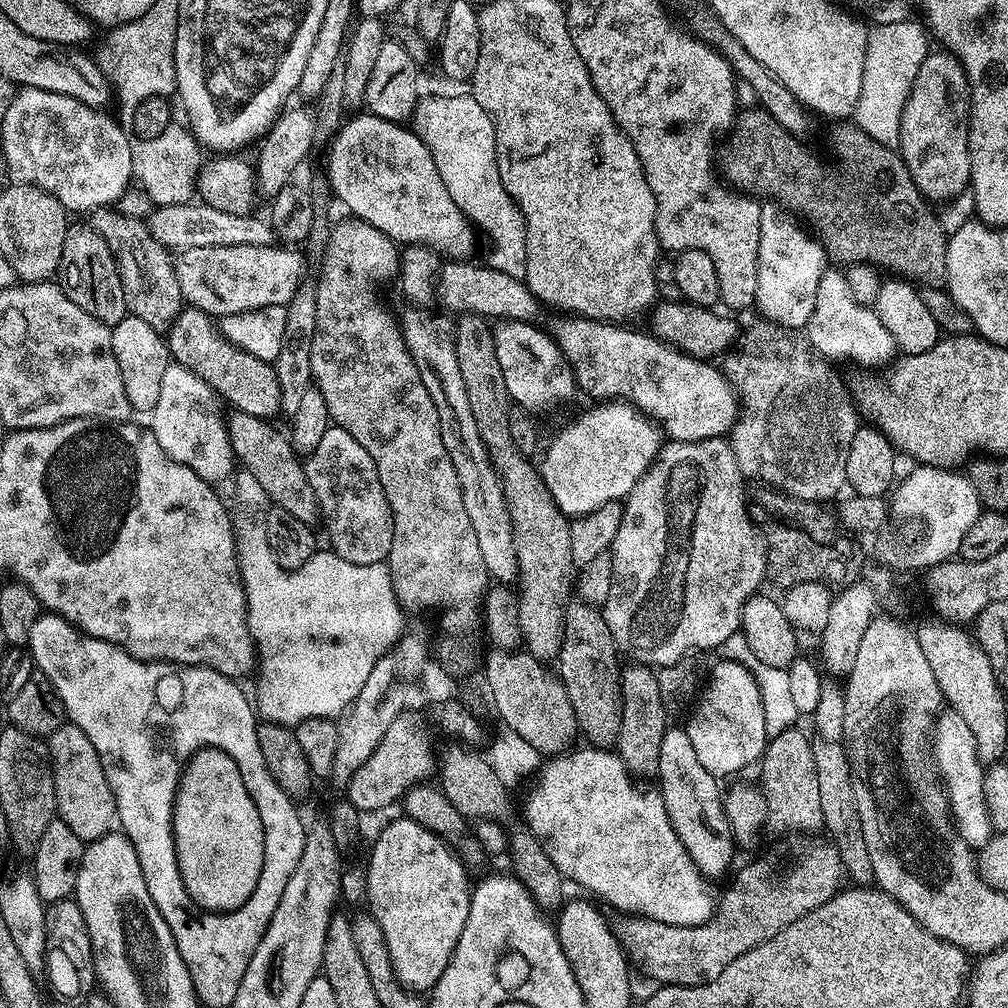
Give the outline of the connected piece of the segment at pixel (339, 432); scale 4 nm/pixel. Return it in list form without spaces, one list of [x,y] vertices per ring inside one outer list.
[[[330,426],[326,434],[322,434],[322,442],[307,453],[303,465],[317,499],[319,519],[324,522],[332,543],[329,544],[331,551],[346,558],[346,562],[385,563],[390,554],[390,542],[394,542],[394,522],[382,482],[378,482],[376,463],[366,446],[350,438],[346,430]]]

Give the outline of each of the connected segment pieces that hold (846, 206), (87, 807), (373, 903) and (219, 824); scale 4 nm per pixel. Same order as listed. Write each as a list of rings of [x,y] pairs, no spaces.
[[[760,106],[745,108],[735,117],[734,123],[731,125],[730,131],[727,133],[728,141],[718,148],[718,172],[721,177],[735,191],[753,198],[771,198],[781,208],[795,214],[801,221],[810,223],[816,227],[815,235],[818,237],[820,244],[823,245],[827,259],[836,266],[847,266],[850,264],[873,264],[875,268],[883,270],[885,273],[891,274],[896,278],[903,278],[909,282],[919,282],[924,286],[936,286],[944,280],[946,274],[946,246],[948,245],[949,233],[944,232],[944,228],[940,225],[938,217],[932,213],[933,205],[924,199],[924,196],[918,190],[918,186],[914,186],[914,178],[910,178],[910,170],[906,170],[906,162],[902,159],[896,148],[887,148],[878,142],[874,142],[874,138],[870,138],[870,134],[866,134],[854,122],[840,122],[836,129],[832,132],[832,152],[836,155],[836,164],[823,164],[806,145],[803,144],[799,135],[792,135],[774,120],[770,113],[765,112]]]
[[[71,722],[61,723],[59,728],[53,730],[46,744],[48,756],[52,759],[50,776],[54,781],[55,811],[59,819],[64,820],[80,840],[91,842],[102,839],[110,832],[113,827],[111,824],[116,820],[116,799],[108,785],[98,750],[94,750],[84,731]]]
[[[407,818],[399,819],[390,821],[372,844],[372,853],[368,856],[368,876],[366,875],[367,911],[376,919],[378,926],[382,926],[386,950],[390,954],[398,982],[409,992],[428,994],[438,978],[442,978],[450,958],[456,953],[458,938],[462,938],[466,914],[472,901],[469,873],[456,853],[439,836],[418,826],[418,822]]]
[[[210,746],[189,759],[177,785],[173,822],[178,825],[180,862],[188,892],[204,896],[203,906],[209,908],[241,908],[261,877],[265,838],[258,808],[227,751]]]

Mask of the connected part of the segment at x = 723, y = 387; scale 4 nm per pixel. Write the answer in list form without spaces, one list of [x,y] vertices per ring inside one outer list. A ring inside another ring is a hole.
[[[554,315],[558,316],[549,318],[546,331],[568,359],[577,389],[593,396],[593,401],[631,404],[659,425],[669,441],[714,440],[731,431],[732,423],[738,415],[738,397],[715,363],[679,352],[677,348],[662,343],[647,331],[635,332],[632,328],[624,328],[628,326],[621,326],[616,322],[589,320],[587,316]]]

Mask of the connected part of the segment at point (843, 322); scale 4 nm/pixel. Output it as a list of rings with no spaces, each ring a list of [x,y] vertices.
[[[836,266],[825,267],[822,278],[818,278],[818,294],[814,294],[814,312],[808,319],[806,335],[821,357],[834,356],[868,364],[864,366],[883,365],[891,361],[897,351],[894,338],[890,338],[886,326],[878,322],[878,314],[869,305],[855,301],[850,295],[850,286],[846,286],[843,271]]]

